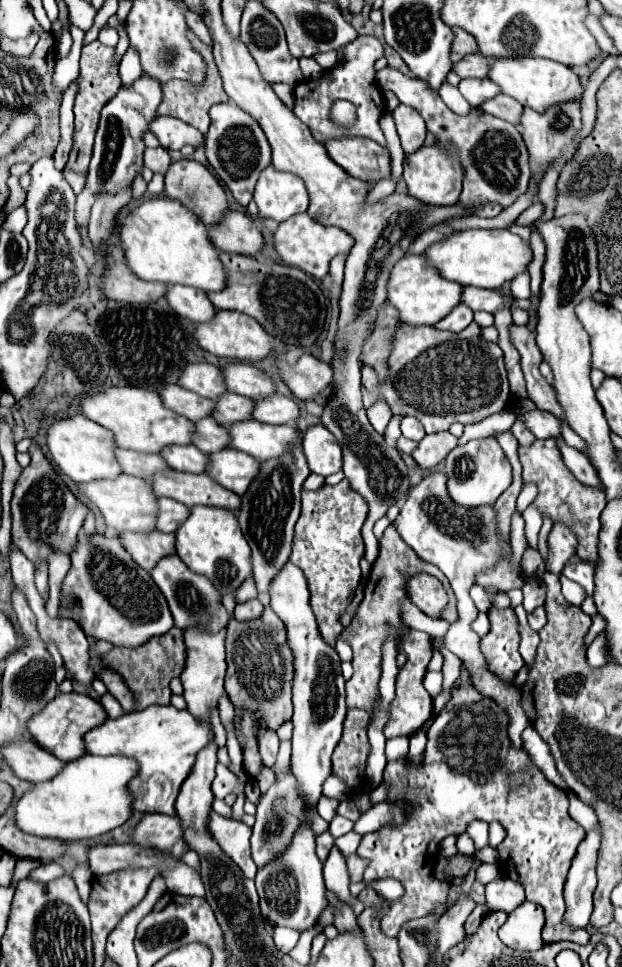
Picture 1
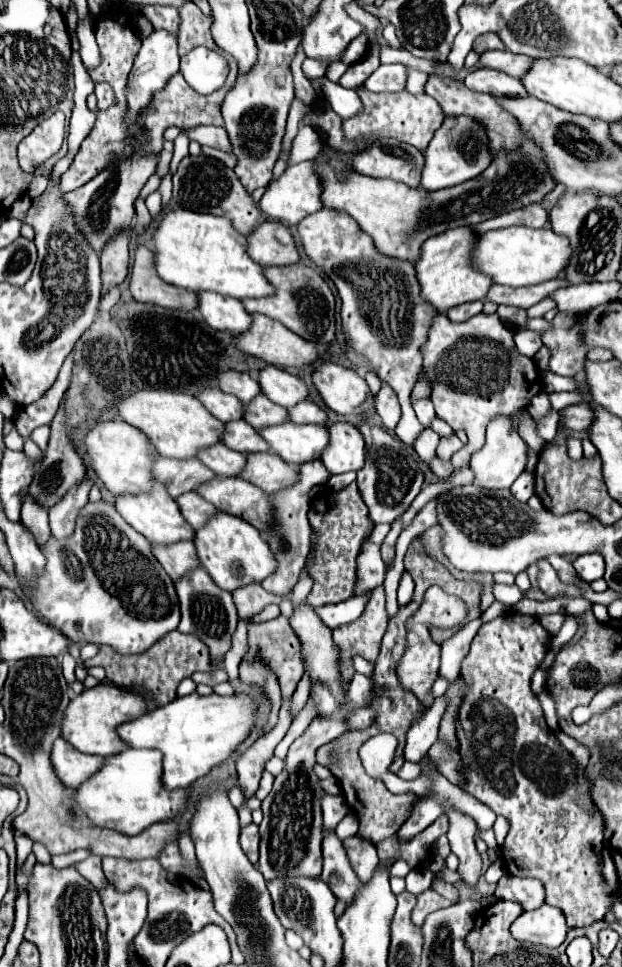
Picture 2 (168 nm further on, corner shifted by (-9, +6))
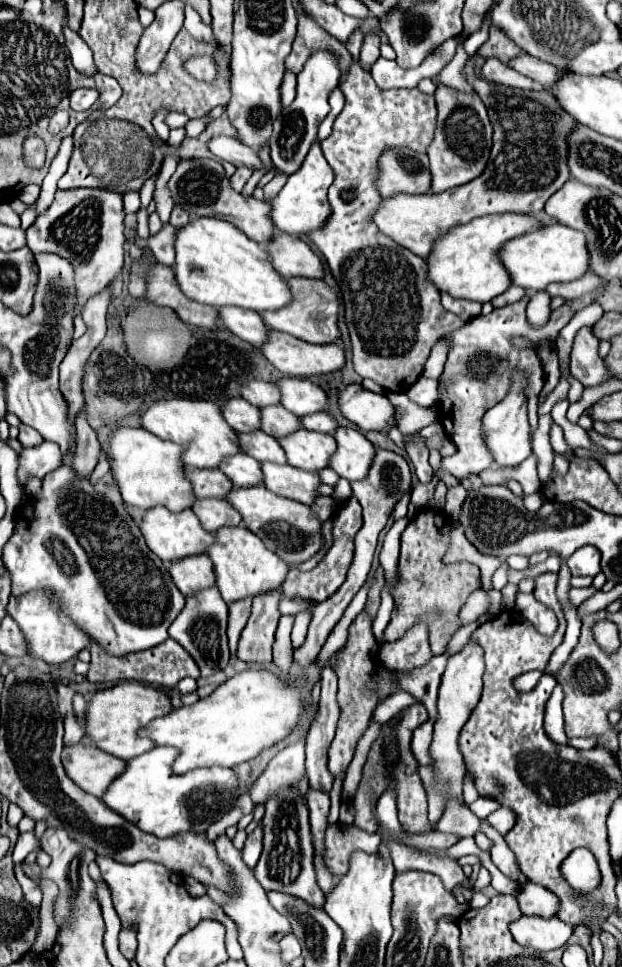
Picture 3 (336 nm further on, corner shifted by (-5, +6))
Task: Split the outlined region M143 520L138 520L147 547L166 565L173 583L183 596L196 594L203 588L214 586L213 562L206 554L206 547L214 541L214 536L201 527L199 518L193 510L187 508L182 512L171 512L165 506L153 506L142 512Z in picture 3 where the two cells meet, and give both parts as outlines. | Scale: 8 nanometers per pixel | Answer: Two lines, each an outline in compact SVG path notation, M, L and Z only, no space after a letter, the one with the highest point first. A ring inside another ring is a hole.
M157 505L142 512L141 516L143 520L139 518L138 526L145 538L145 543L164 564L186 558L186 556L206 553L206 547L214 541L213 534L201 527L199 518L190 508L182 512L171 512L165 506Z
M206 553L195 554L165 564L173 583L183 596L214 586L213 562Z

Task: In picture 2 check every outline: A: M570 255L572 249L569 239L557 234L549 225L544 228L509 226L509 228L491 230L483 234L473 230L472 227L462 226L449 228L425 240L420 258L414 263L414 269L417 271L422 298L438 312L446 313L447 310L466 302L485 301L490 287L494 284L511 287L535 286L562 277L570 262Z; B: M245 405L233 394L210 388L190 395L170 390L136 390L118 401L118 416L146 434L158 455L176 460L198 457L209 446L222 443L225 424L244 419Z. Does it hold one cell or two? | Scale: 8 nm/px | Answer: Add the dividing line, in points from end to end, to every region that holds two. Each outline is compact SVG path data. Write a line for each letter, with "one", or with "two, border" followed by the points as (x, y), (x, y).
A: two, border (480, 234), (472, 249), (472, 264), (494, 283)
B: two, border (193, 395), (210, 413), (224, 424)

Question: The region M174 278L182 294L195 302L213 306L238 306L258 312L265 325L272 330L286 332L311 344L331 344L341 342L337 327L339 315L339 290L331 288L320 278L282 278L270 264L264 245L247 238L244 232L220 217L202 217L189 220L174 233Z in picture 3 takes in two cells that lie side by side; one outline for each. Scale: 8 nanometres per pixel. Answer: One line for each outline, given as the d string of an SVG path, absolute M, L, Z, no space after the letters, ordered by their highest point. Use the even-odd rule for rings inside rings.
M202 217L189 220L174 233L174 278L182 294L195 302L213 306L238 306L261 312L278 310L290 302L291 293L286 286L286 278L282 278L270 264L269 255L264 245L247 238L244 232L220 217Z
M294 277L286 279L286 286L289 287L290 302L278 310L265 310L259 312L265 325L272 330L286 332L294 338L299 338L311 344L331 344L341 342L339 334L342 334L337 327L339 315L340 296L339 290L331 288L320 278Z

